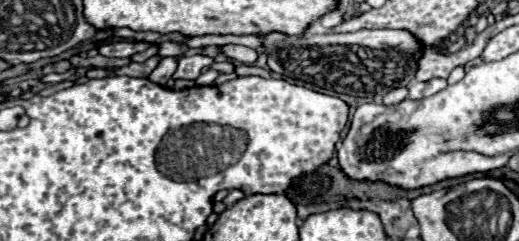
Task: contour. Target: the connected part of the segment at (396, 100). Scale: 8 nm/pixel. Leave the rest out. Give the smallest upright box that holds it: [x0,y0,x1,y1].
[384,88,408,106]

